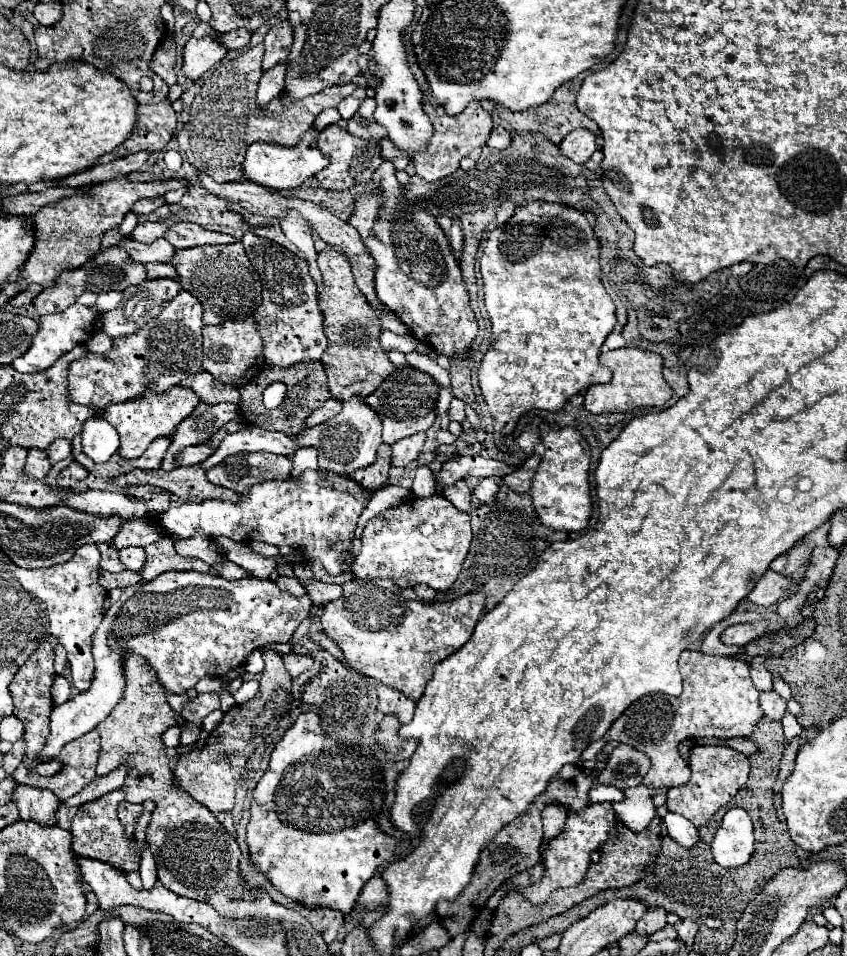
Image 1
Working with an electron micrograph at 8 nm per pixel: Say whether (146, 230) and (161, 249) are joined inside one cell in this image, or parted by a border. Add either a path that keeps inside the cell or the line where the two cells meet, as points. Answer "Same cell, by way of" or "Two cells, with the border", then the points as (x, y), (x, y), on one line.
Two cells, with the border (130, 237), (135, 241), (146, 244), (153, 243), (153, 241), (156, 241), (157, 239), (164, 238)

